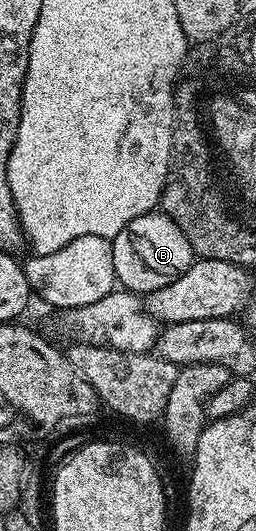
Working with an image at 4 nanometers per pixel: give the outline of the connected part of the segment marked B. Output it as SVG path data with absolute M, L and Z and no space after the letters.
M155 209L146 215L128 221L124 229L110 244L112 257L108 260L112 275L119 279L125 290L135 293L155 291L180 277L194 264L195 253L186 232L178 228L161 210Z

